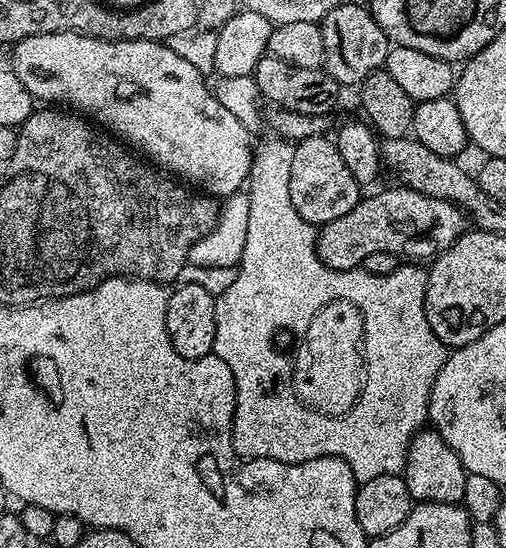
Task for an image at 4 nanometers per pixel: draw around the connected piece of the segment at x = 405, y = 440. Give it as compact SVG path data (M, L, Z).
M278 134L263 136L260 140L258 137L254 141L251 153L251 175L249 177L249 230L245 233L245 250L241 254L237 265L237 282L233 282L233 286L229 286L229 290L225 290L225 294L221 294L215 301L217 330L215 331L215 351L213 354L217 358L221 358L221 362L225 362L225 366L229 366L229 370L233 370L233 378L235 379L235 416L231 419L233 450L245 460L271 460L271 454L275 454L275 459L277 458L279 442L275 438L269 438L271 434L269 434L267 418L269 416L281 416L285 412L287 402L293 402L293 397L288 394L271 396L271 362L273 366L273 341L275 335L281 326L286 324L298 325L301 314L319 307L319 305L323 304L323 300L331 300L331 296L351 296L352 298L357 298L358 304L363 304L363 308L367 312L367 360L371 360L371 381L368 383L367 392L363 395L362 404L359 404L359 407L355 409L355 414L347 420L347 424L351 424L349 428L353 428L351 434L355 434L355 444L347 446L347 450L345 450L347 457L345 457L344 461L349 462L356 481L359 482L372 480L378 476L397 476L402 473L403 467L407 464L407 451L411 445L412 438L414 438L416 432L420 431L428 423L427 407L433 390L433 382L449 355L448 345L443 344L441 338L437 338L437 334L433 334L433 326L429 326L429 318L425 310L428 269L415 262L403 262L400 263L397 270L393 270L384 276L378 276L377 274L369 274L362 266L350 268L349 270L333 270L329 266L325 266L325 262L321 262L321 258L315 249L316 225L305 222L305 218L301 218L301 214L297 214L297 210L293 210L293 202L289 198L289 174L293 167L294 153L295 144Z

